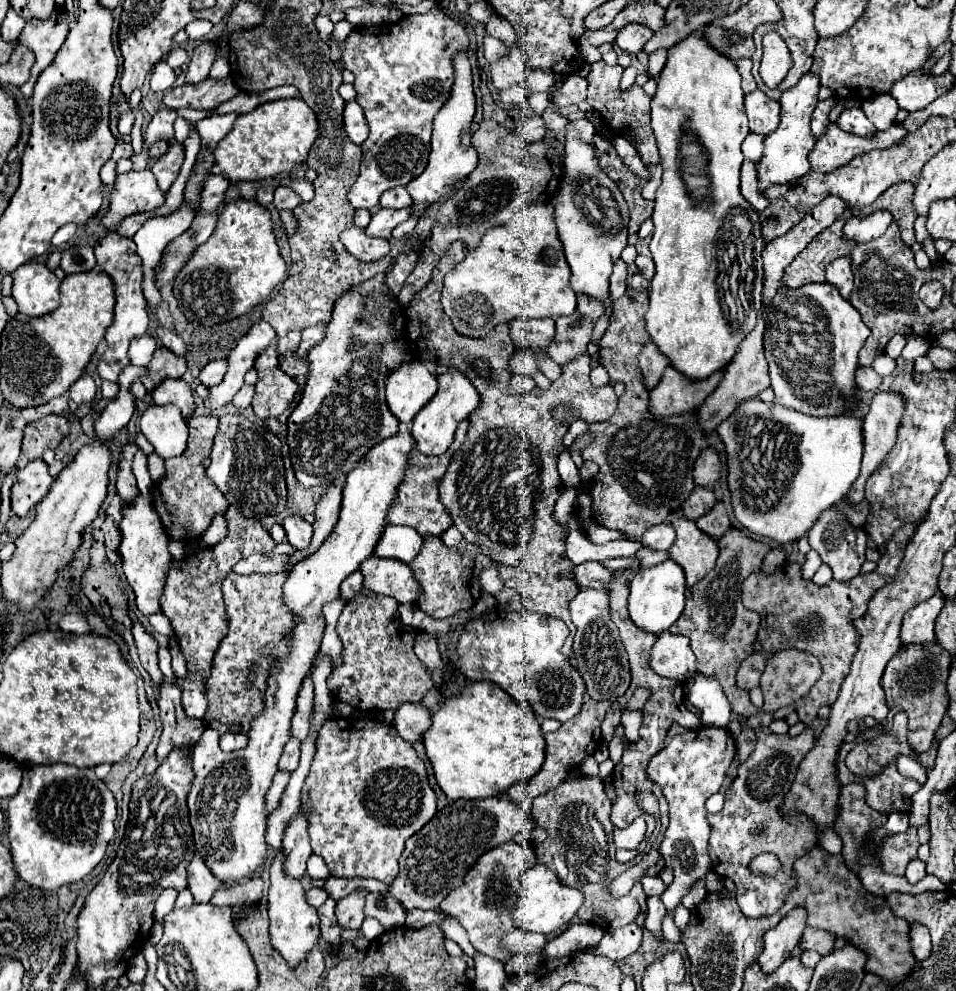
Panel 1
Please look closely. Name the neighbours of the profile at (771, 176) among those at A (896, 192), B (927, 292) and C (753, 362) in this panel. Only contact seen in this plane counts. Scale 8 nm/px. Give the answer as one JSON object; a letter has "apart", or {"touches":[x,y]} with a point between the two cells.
{"A":"apart","B":"apart","C":"apart"}

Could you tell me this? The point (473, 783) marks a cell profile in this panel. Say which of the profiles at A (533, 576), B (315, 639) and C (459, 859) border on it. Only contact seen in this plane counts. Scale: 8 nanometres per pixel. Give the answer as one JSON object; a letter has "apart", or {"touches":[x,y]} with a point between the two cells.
{"A":"apart","B":"apart","C":{"touches":[474,799]}}

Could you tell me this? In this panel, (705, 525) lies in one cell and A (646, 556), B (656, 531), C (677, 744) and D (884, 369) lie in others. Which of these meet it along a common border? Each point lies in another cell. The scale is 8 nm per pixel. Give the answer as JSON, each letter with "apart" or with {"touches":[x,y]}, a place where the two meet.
{"A":"apart","B":"apart","C":"apart","D":"apart"}

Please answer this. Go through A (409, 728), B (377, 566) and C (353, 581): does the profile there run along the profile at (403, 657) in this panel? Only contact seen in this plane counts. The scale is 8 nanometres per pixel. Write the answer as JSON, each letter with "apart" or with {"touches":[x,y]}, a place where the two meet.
{"A":{"touches":[408,701]},"B":{"touches":[381,594]},"C":{"touches":[354,597]}}

